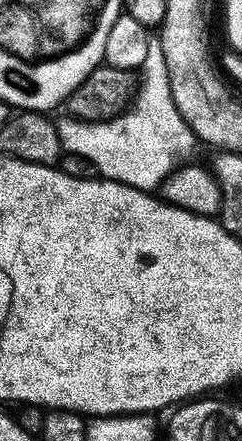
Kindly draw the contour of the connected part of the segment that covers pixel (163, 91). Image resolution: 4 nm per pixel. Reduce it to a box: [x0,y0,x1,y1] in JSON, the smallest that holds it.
[55,44,198,192]

